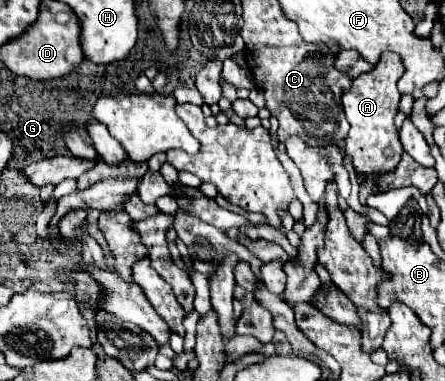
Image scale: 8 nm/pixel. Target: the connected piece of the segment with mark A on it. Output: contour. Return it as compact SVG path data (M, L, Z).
M383 52L379 64L371 72L357 76L351 88L345 90L341 96L345 116L351 124L349 134L345 138L345 154L351 156L353 166L359 174L391 172L401 160L403 146L399 142L393 118L399 110L401 94L397 90L397 80L403 72L405 68L401 64L401 58L395 52Z

